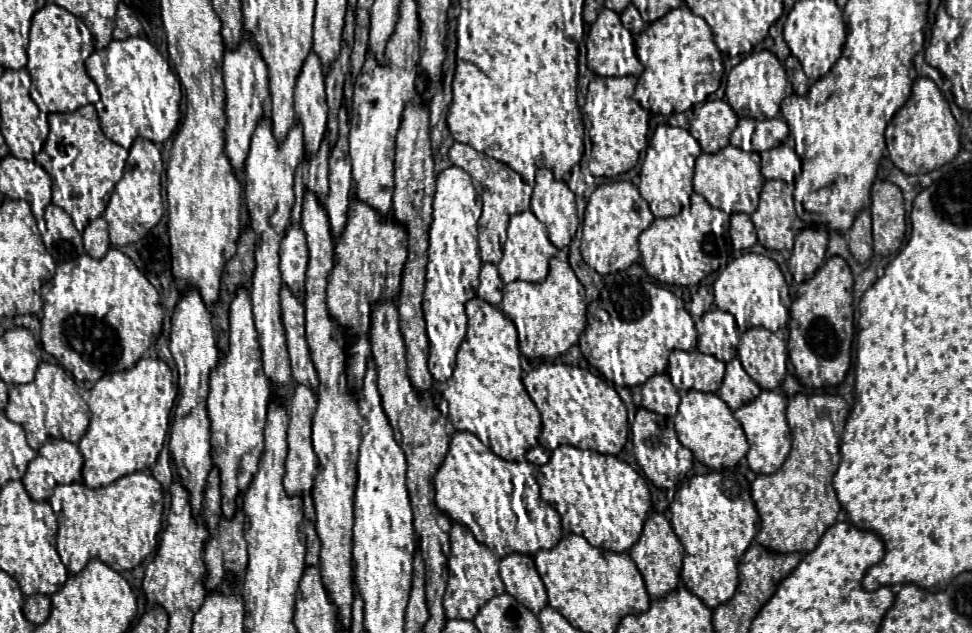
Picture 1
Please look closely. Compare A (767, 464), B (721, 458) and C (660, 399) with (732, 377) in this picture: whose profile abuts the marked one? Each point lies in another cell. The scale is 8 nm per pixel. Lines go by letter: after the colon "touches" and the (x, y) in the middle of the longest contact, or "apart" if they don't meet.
A: touches (749, 402)
B: touches (724, 401)
C: apart

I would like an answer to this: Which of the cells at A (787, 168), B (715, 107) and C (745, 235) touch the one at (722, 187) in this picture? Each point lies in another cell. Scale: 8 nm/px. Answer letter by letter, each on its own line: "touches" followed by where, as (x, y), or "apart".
A: touches (761, 167)
B: touches (716, 151)
C: touches (741, 212)

